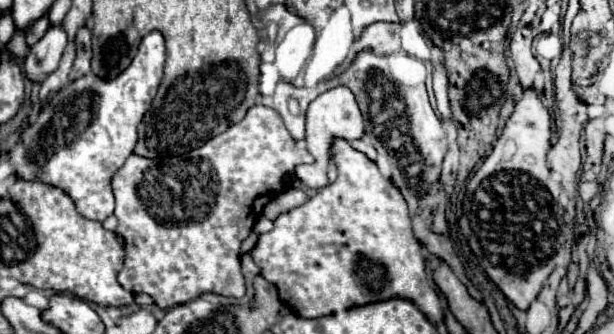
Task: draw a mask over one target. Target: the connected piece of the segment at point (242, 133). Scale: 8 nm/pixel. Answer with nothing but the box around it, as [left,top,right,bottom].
[112,105,314,309]

